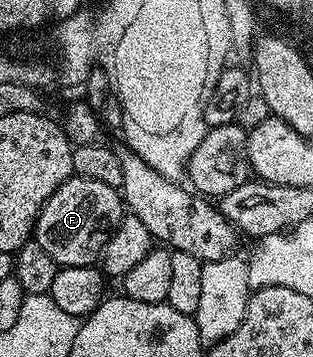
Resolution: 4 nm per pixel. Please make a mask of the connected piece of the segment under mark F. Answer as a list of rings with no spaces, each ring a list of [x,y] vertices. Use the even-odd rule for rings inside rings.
[[[70,177],[66,183],[59,185],[59,189],[55,189],[55,193],[51,193],[49,200],[38,211],[35,239],[57,262],[58,268],[91,267],[100,260],[102,249],[107,245],[111,233],[115,233],[122,218],[123,196],[118,188],[103,185],[103,181]]]

